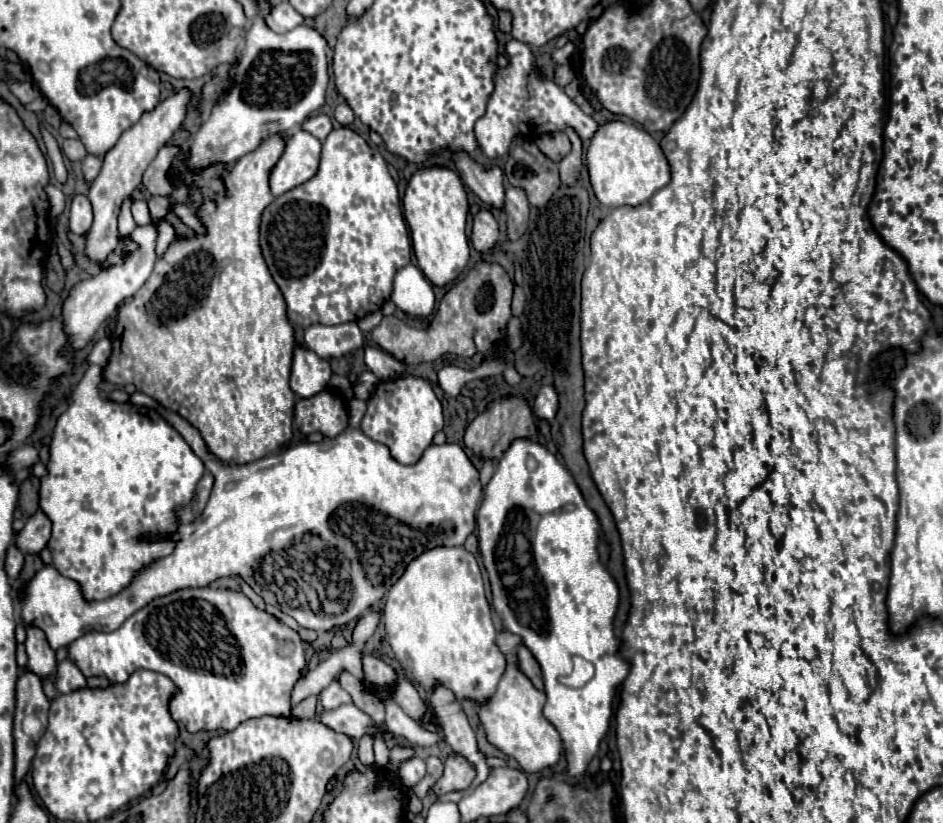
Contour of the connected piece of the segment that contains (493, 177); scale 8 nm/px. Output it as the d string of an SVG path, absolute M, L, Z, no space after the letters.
M457 153L455 165L465 185L493 211L503 209L503 171L499 167L483 167L475 163L467 153Z

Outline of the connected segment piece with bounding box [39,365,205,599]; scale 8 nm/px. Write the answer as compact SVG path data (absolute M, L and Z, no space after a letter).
M90 365L81 383L73 391L73 401L57 419L51 459L47 463L49 475L41 479L39 507L53 521L49 549L53 551L53 565L69 579L81 583L85 599L107 599L129 585L133 571L145 567L157 555L169 555L173 543L169 541L139 541L143 533L163 533L177 527L175 507L187 505L201 475L203 461L191 451L185 439L155 411L133 403L115 403L99 395L95 378L102 378L103 368Z

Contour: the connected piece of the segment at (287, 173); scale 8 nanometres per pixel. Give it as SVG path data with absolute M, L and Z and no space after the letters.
M295 131L287 139L287 147L271 171L269 185L275 197L309 181L319 169L321 141L307 131Z

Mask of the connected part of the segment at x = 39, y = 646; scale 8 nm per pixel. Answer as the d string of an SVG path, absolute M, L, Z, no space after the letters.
M29 627L27 629L27 655L29 655L29 663L27 663L27 671L35 673L41 679L51 679L55 681L55 671L57 671L57 659L55 659L55 651L49 647L43 631Z

